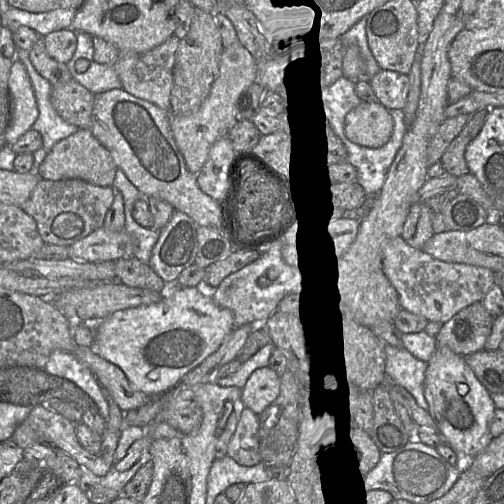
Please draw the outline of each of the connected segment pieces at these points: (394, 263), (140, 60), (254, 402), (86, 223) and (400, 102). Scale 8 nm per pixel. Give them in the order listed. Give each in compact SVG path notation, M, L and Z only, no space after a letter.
M402 236L385 240L382 244L382 269L396 289L401 309L419 316L430 322L445 324L462 309L475 302L481 302L489 289L497 283L496 273L489 268L465 263L445 262L436 259L423 250L410 246Z
M174 34L159 46L142 53L121 50L105 39L93 36L94 60L113 68L122 89L129 94L147 100L159 108L171 111L171 90L174 80L174 64L180 39Z
M270 366L256 369L241 390L245 407L260 415L279 396L281 376Z
M77 178L41 179L21 209L34 218L45 244L69 246L103 227L114 197L112 186L98 186Z
M381 69L370 83L378 101L386 108L404 109L410 89L410 79L406 74Z

